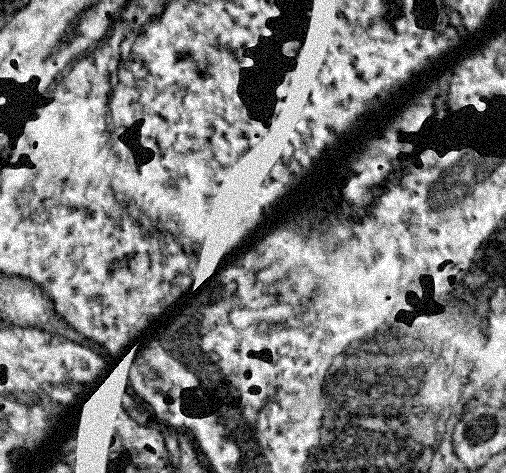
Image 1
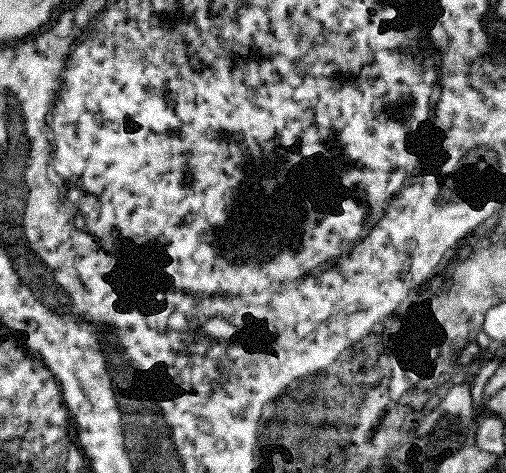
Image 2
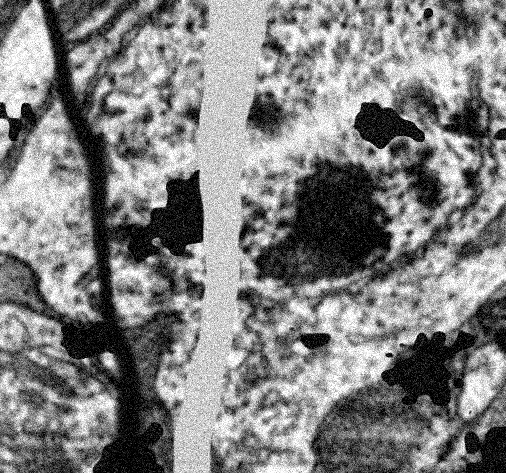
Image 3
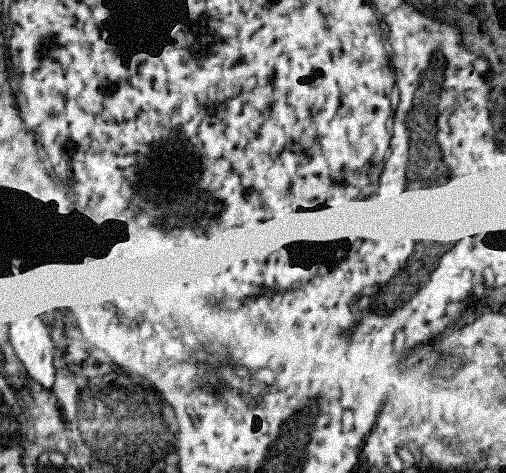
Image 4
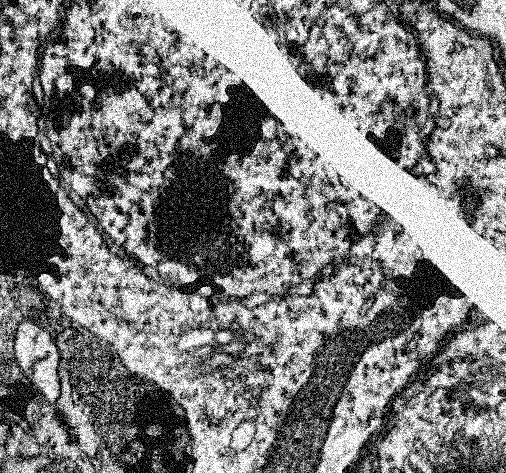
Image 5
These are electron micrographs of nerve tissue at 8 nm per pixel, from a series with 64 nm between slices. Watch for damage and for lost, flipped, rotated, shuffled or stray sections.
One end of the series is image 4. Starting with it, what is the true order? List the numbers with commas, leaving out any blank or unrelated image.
4, 2, 5, 3, 1

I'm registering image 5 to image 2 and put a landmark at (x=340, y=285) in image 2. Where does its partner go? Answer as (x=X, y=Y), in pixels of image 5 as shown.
(x=115, y=286)

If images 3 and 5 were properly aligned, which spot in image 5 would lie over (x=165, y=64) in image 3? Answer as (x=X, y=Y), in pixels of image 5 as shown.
(x=352, y=34)

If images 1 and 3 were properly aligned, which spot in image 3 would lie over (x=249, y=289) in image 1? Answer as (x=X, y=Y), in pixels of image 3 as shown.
(x=251, y=332)

